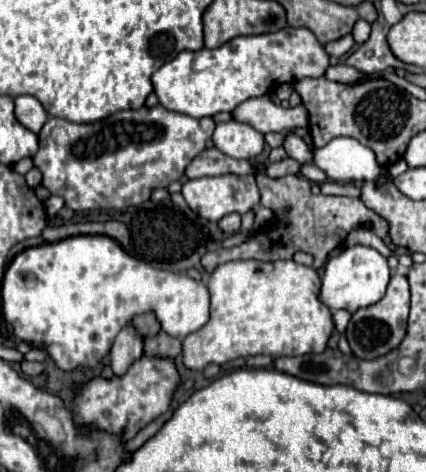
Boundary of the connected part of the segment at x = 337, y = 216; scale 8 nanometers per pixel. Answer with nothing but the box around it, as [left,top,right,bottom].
[201,174,387,274]

